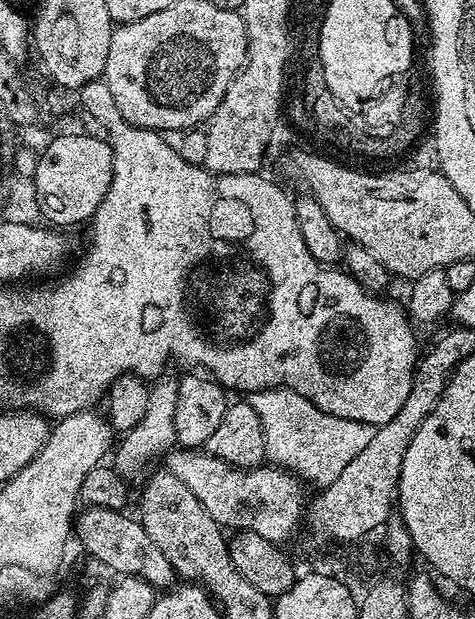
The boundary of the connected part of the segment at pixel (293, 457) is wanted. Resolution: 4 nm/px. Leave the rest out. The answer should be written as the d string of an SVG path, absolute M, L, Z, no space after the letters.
M269 387L267 391L249 392L248 401L260 417L264 429L266 459L273 466L297 475L314 489L332 485L356 456L368 449L376 428L364 421L348 421L324 413L315 403L300 397L287 387Z

